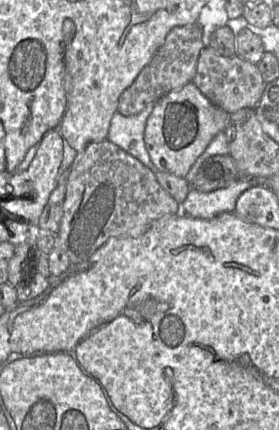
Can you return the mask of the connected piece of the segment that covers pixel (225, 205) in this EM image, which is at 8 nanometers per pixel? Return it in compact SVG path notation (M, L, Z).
M238 179L230 185L210 192L191 188L181 204L181 213L197 219L212 219L222 213L233 213L240 194L256 184L255 180Z

